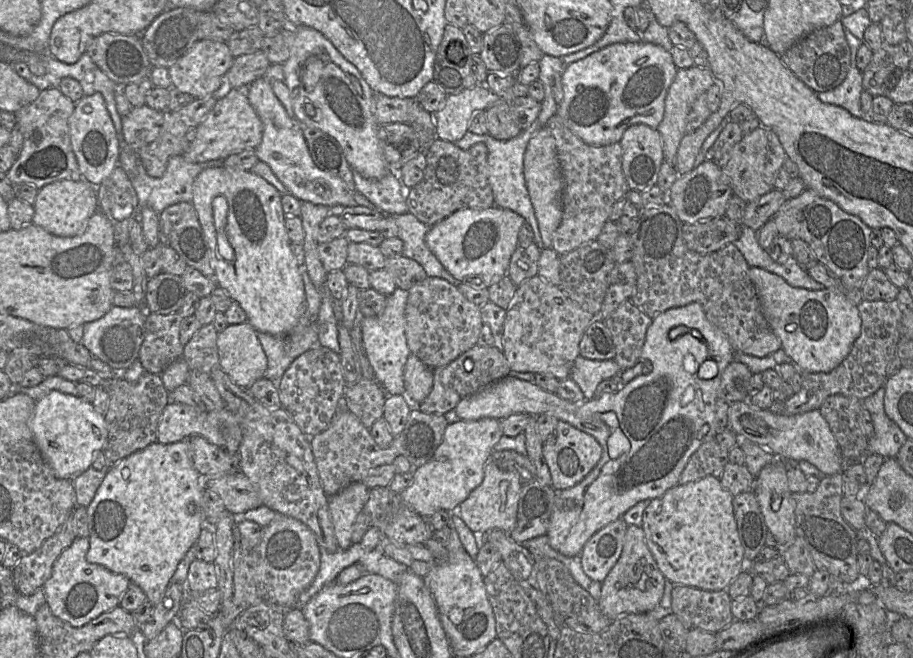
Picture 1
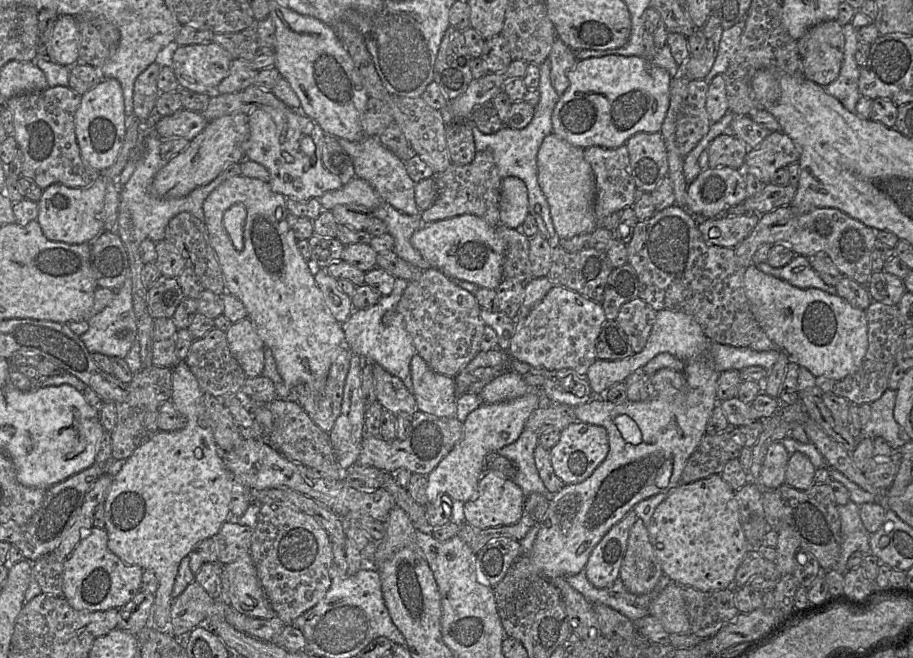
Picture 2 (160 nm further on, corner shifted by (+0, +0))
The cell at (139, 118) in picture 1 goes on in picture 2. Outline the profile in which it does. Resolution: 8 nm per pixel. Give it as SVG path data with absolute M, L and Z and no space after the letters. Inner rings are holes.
M182 109L172 115L159 117L155 131L161 140L182 137L191 141L207 123L201 113Z

